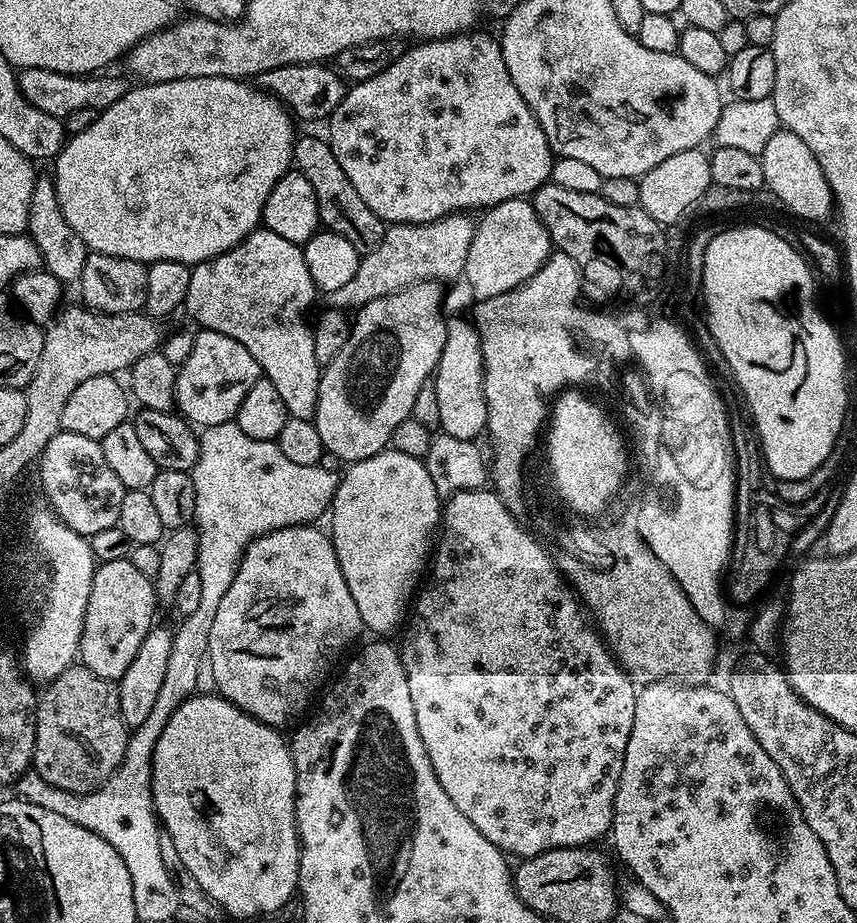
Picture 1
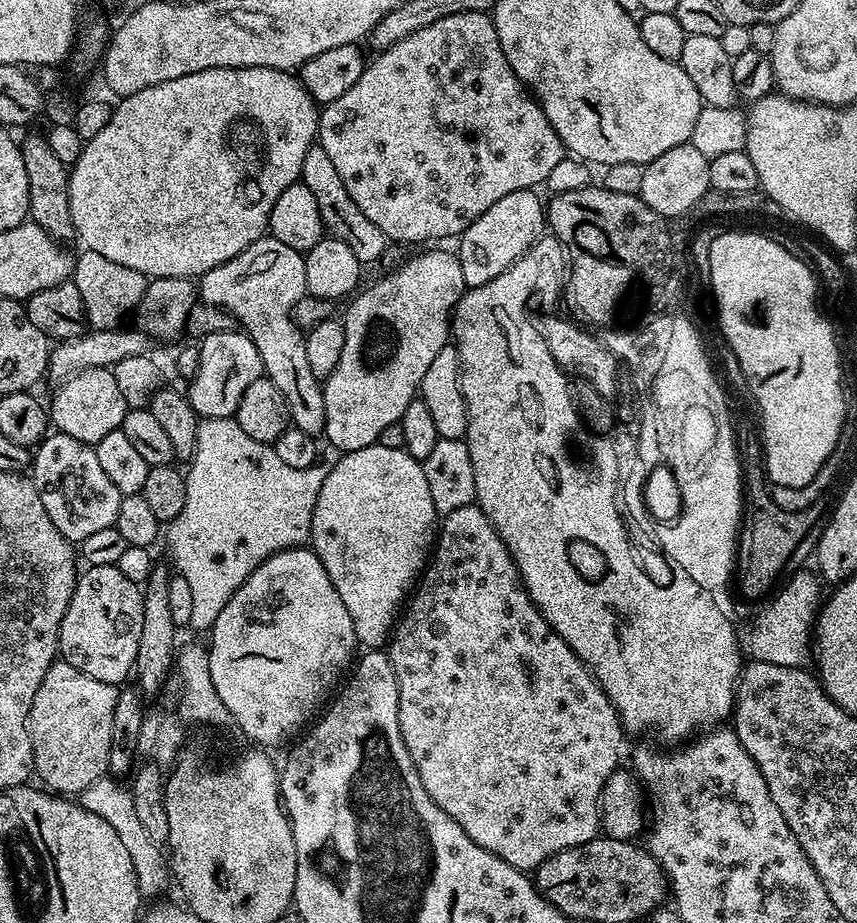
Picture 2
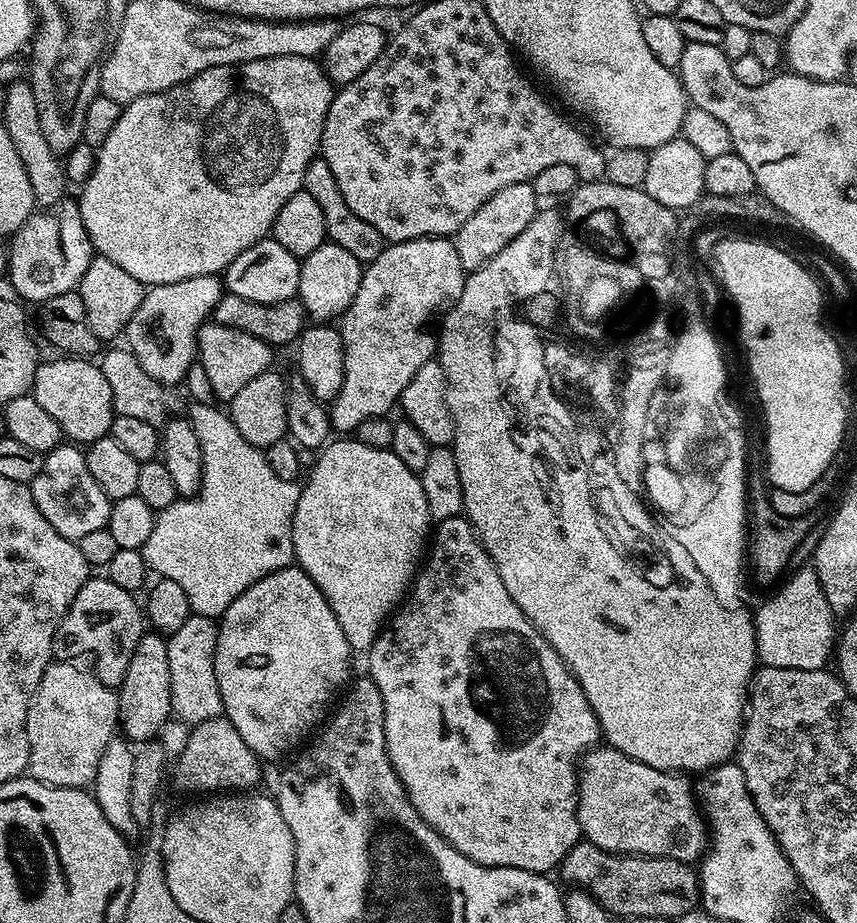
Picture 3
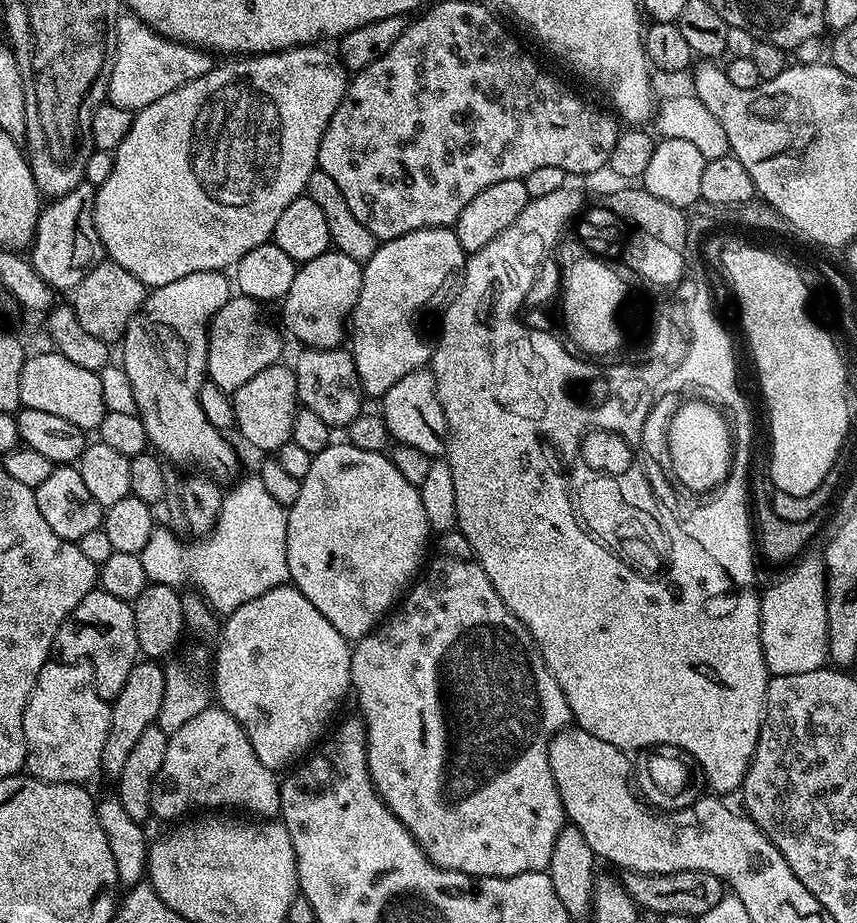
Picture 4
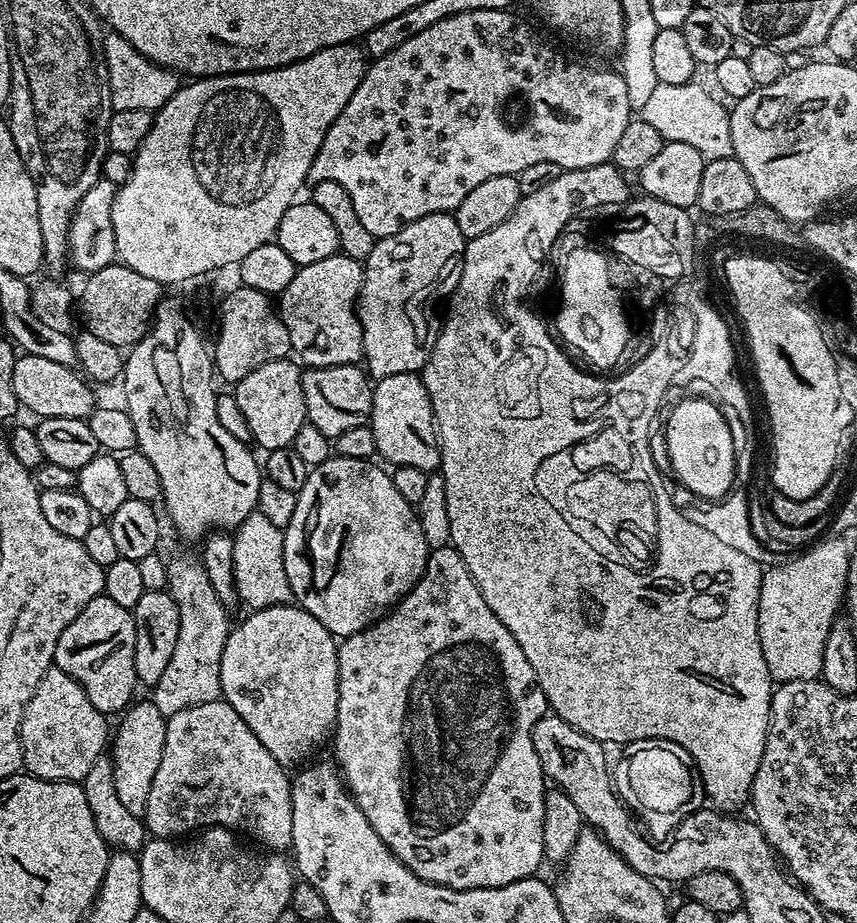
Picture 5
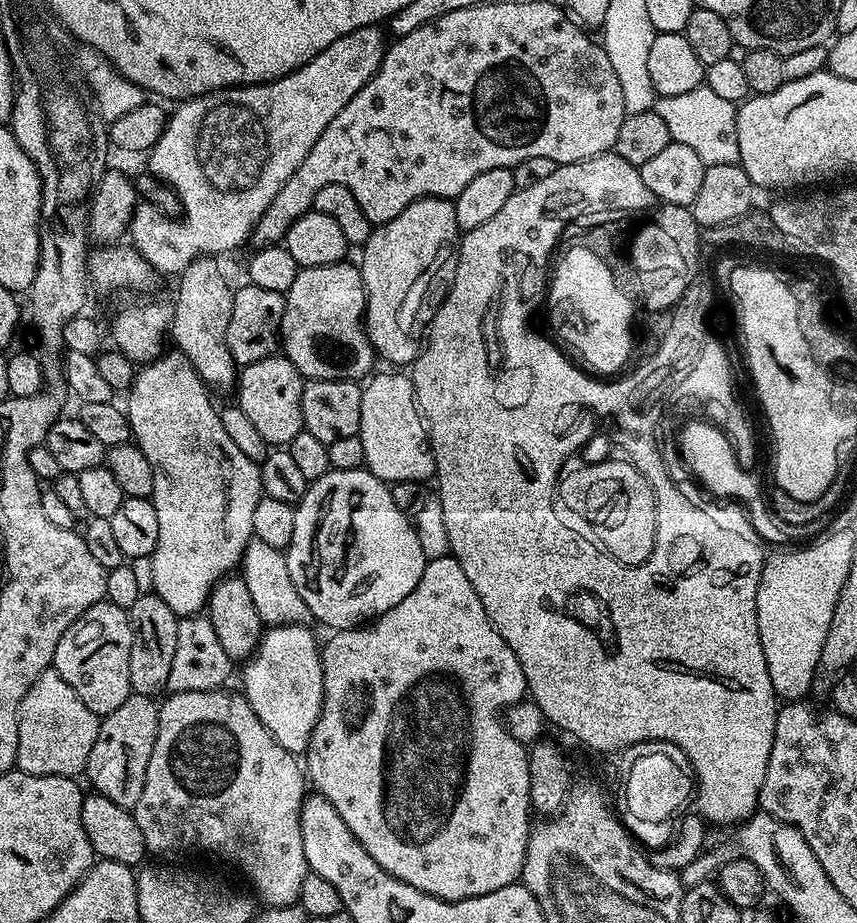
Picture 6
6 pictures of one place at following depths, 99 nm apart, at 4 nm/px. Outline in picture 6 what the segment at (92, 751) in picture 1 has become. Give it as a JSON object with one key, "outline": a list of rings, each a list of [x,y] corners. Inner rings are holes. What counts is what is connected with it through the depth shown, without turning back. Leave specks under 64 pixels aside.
{"outline":[[[51,667],[26,690],[26,698],[20,703],[18,718],[18,754],[16,768],[35,776],[79,777],[87,769],[90,750],[98,742],[101,717],[95,716],[74,694],[70,682]]]}

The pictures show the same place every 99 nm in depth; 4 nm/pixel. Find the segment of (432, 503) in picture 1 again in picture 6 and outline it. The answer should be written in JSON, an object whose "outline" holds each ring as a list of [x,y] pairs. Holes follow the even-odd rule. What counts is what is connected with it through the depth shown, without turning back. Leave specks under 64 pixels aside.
{"outline":[[[332,468],[322,478],[309,483],[306,494],[301,498],[299,504],[295,505],[295,509],[294,538],[290,538],[286,549],[290,582],[294,582],[294,590],[298,590],[298,594],[302,594],[302,602],[306,602],[313,621],[321,620],[328,630],[359,628],[375,621],[376,617],[381,616],[386,610],[398,606],[398,602],[402,602],[402,598],[406,598],[406,594],[410,594],[410,590],[414,590],[414,586],[418,586],[418,578],[422,578],[422,570],[427,566],[429,560],[423,556],[413,517],[402,514],[402,510],[398,510],[398,505],[394,503],[392,497],[391,487],[385,481],[379,480],[367,468],[355,468],[354,470]]]}

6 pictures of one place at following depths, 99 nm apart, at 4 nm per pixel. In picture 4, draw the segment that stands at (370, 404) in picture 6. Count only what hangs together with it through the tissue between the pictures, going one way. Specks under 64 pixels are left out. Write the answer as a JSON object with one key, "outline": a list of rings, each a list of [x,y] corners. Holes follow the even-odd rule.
{"outline":[[[427,367],[406,374],[406,378],[394,382],[382,398],[382,415],[390,430],[393,441],[397,444],[414,446],[422,454],[433,458],[444,458],[448,455],[448,423],[438,398],[434,374]]]}

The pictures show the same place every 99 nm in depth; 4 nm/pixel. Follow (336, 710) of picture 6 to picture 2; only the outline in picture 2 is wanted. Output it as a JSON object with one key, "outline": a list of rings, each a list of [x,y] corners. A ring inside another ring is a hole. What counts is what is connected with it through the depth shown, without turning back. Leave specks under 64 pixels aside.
{"outline":[[[470,503],[443,517],[434,551],[418,587],[411,593],[402,615],[397,619],[386,651],[398,680],[398,726],[402,730],[402,742],[406,742],[406,750],[410,750],[418,778],[422,778],[426,794],[430,794],[430,798],[434,798],[434,802],[438,802],[438,806],[442,806],[442,810],[446,810],[446,814],[462,826],[469,838],[482,846],[482,850],[490,850],[490,854],[502,858],[502,862],[510,862],[510,866],[528,874],[546,862],[546,858],[562,850],[582,846],[582,842],[590,842],[601,835],[600,795],[610,774],[618,771],[619,764],[616,763],[620,760],[620,747],[626,739],[620,716],[588,665],[580,661],[574,650],[570,650],[570,646],[548,625],[544,615],[536,609],[535,602],[528,597],[510,550],[479,504]]]}

